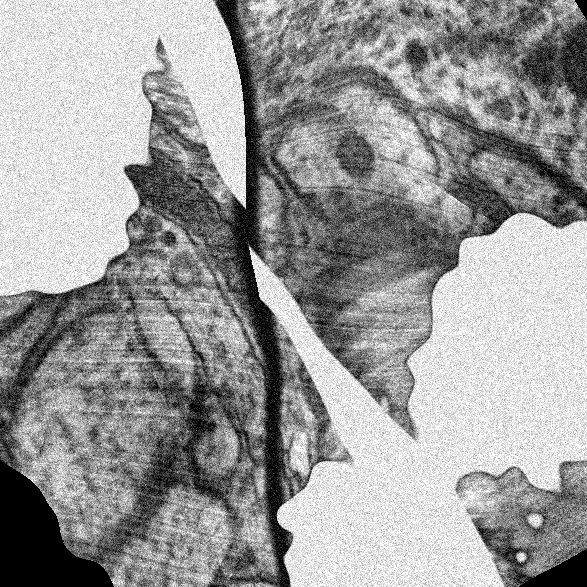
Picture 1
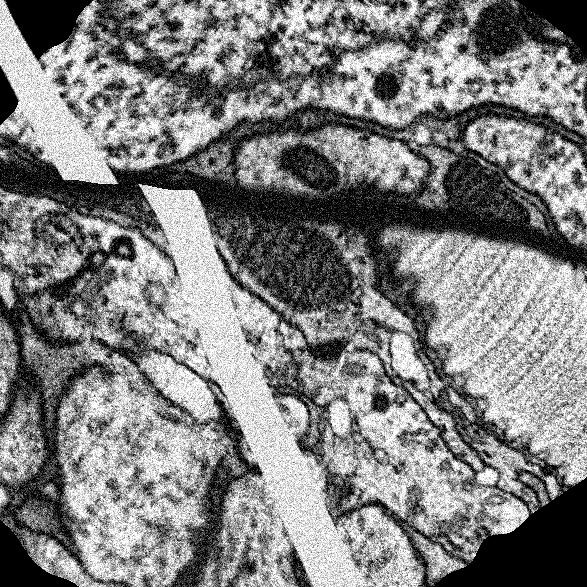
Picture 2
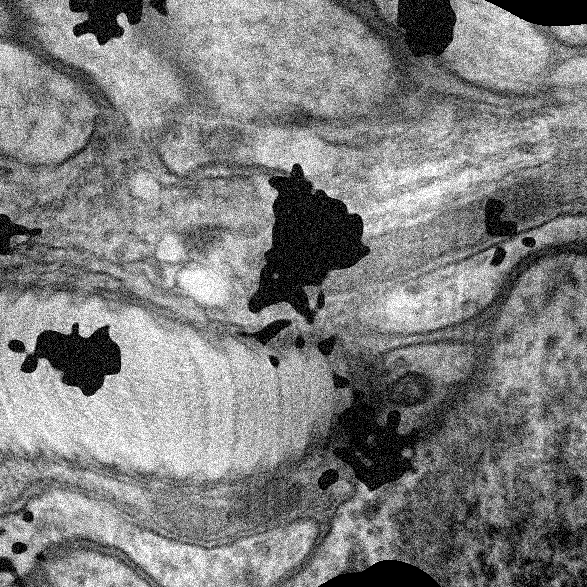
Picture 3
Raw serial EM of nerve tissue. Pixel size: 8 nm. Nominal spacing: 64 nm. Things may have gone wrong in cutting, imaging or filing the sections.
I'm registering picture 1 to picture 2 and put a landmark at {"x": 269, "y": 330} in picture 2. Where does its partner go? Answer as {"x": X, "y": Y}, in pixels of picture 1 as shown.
{"x": 238, "y": 353}

